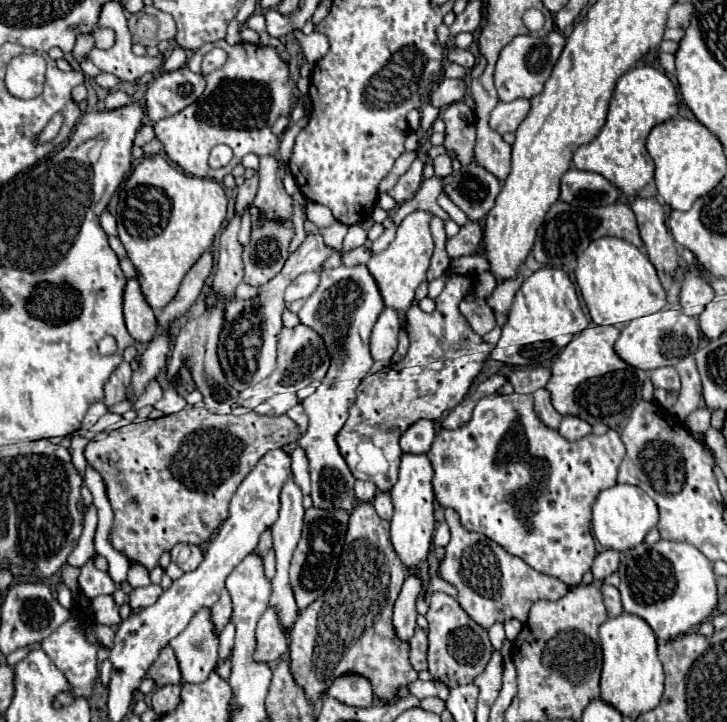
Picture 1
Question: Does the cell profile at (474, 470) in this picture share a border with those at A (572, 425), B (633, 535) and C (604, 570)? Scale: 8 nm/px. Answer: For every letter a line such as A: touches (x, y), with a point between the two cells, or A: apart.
A: touches (571, 440)
B: touches (591, 514)
C: touches (593, 559)

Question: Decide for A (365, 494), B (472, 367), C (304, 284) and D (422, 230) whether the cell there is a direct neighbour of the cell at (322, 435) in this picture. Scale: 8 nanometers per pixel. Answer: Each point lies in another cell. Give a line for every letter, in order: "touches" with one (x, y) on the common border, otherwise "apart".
A: touches (354, 491)
B: touches (343, 426)
C: touches (313, 292)
D: touches (375, 285)

